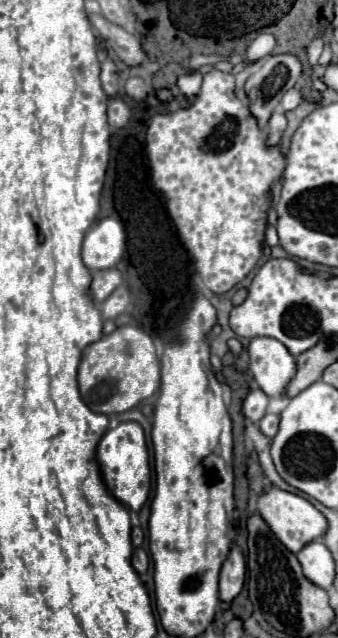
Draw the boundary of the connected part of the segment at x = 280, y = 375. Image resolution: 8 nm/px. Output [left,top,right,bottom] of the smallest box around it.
[248,338,296,396]

